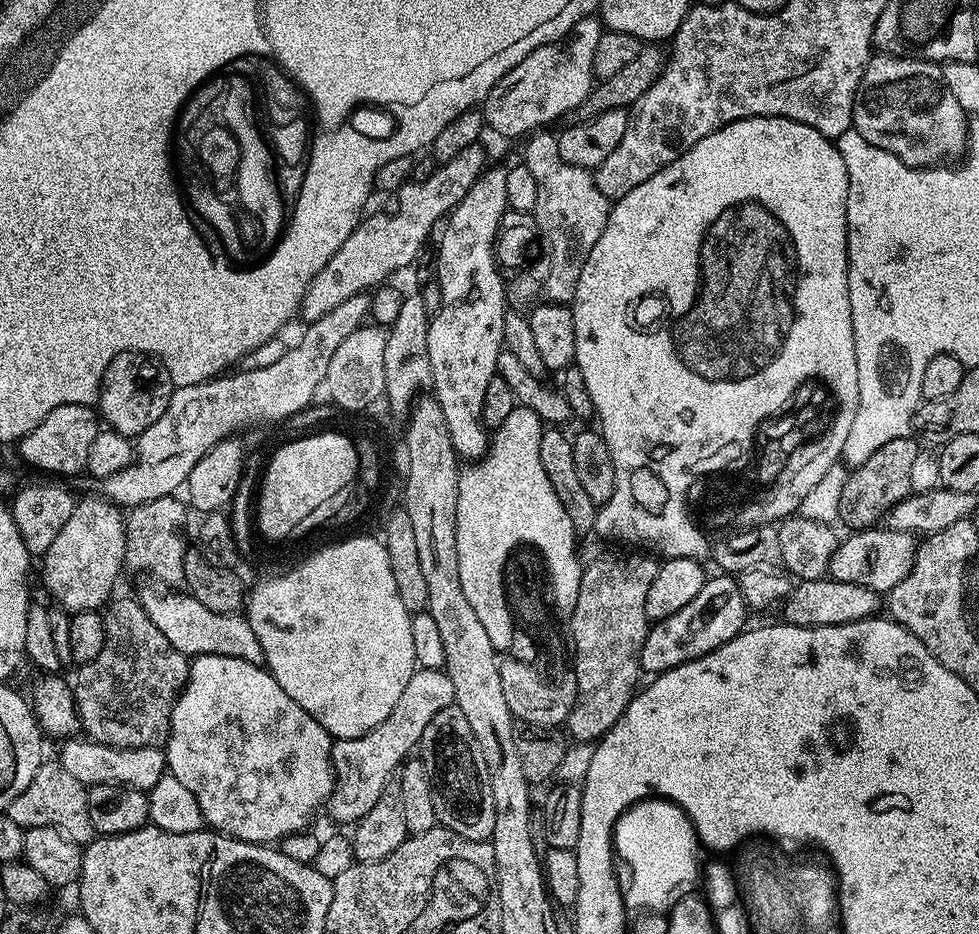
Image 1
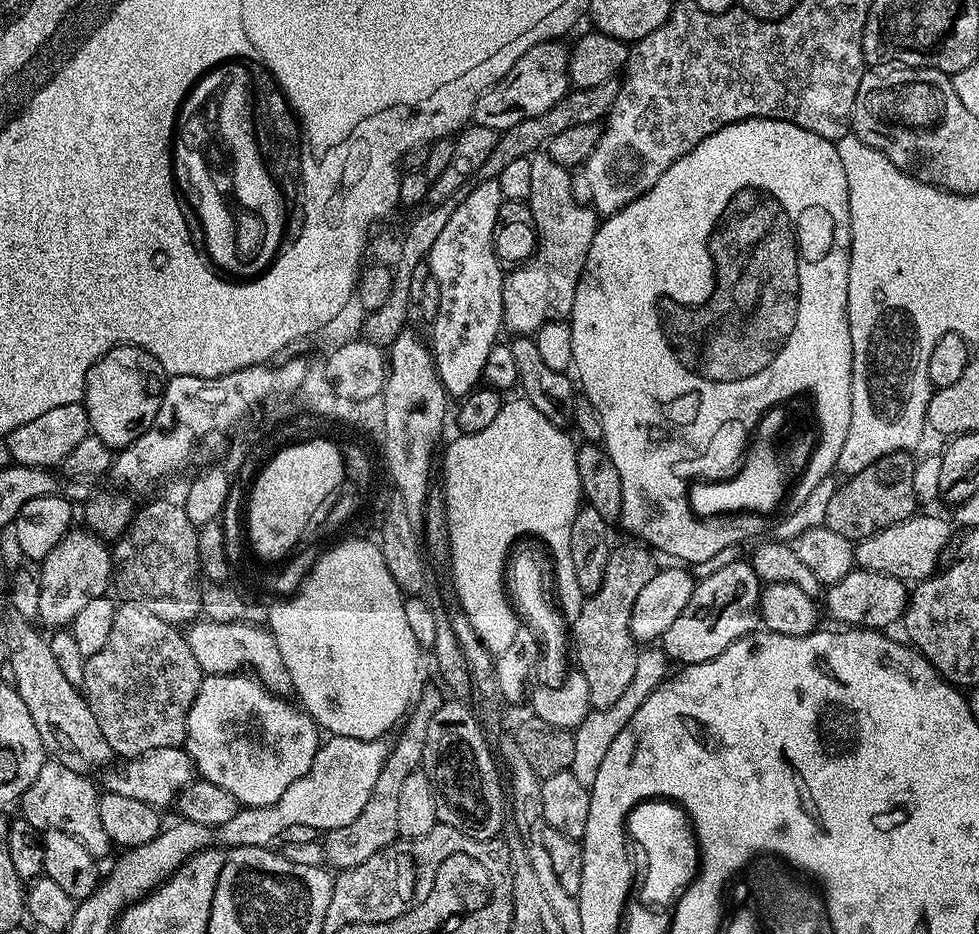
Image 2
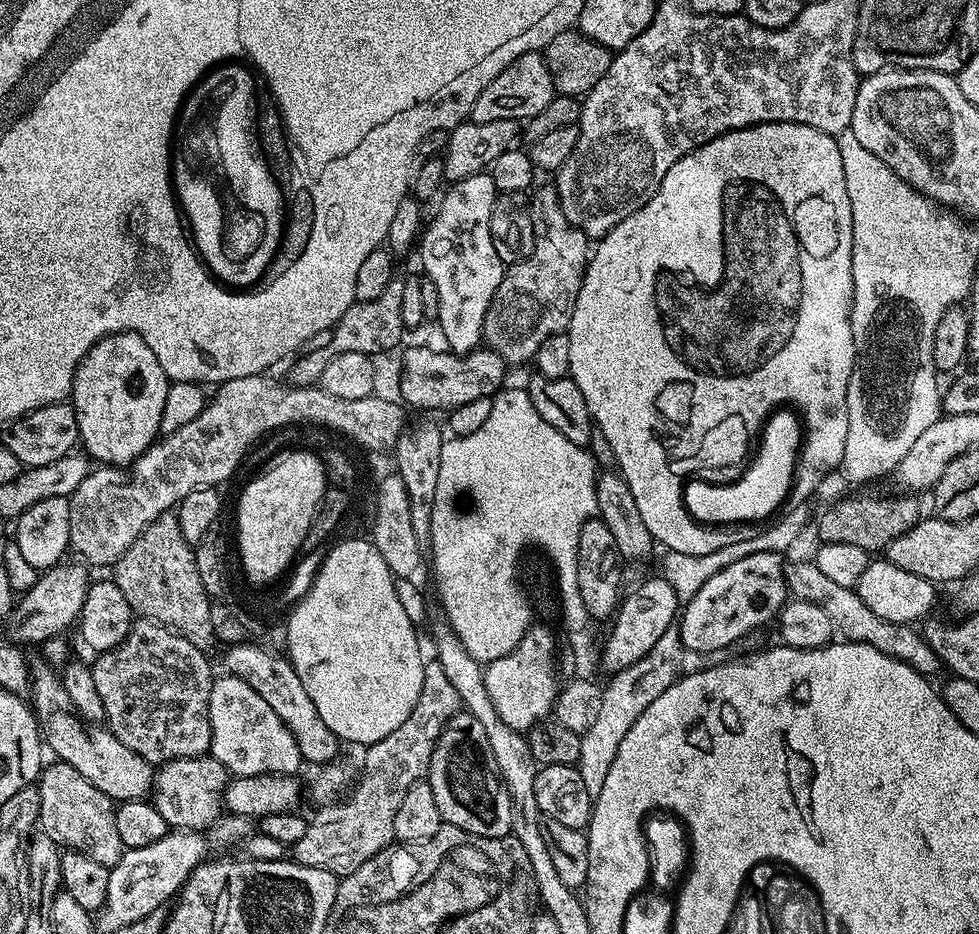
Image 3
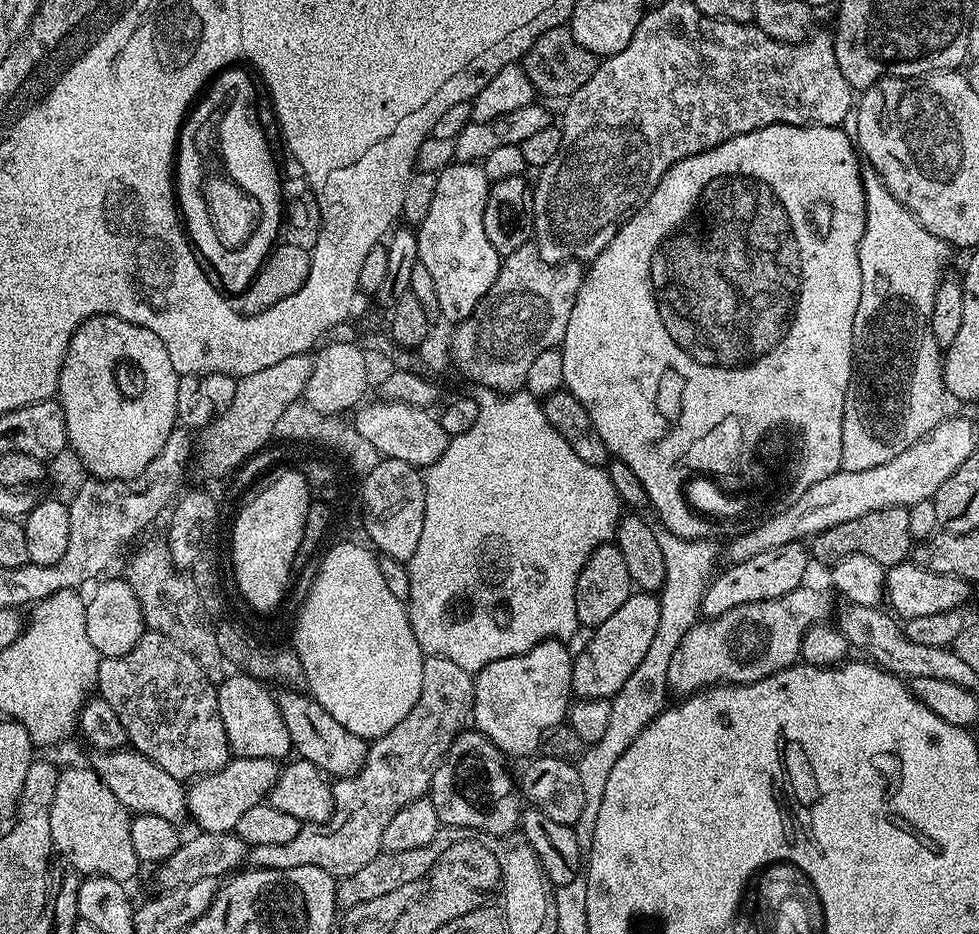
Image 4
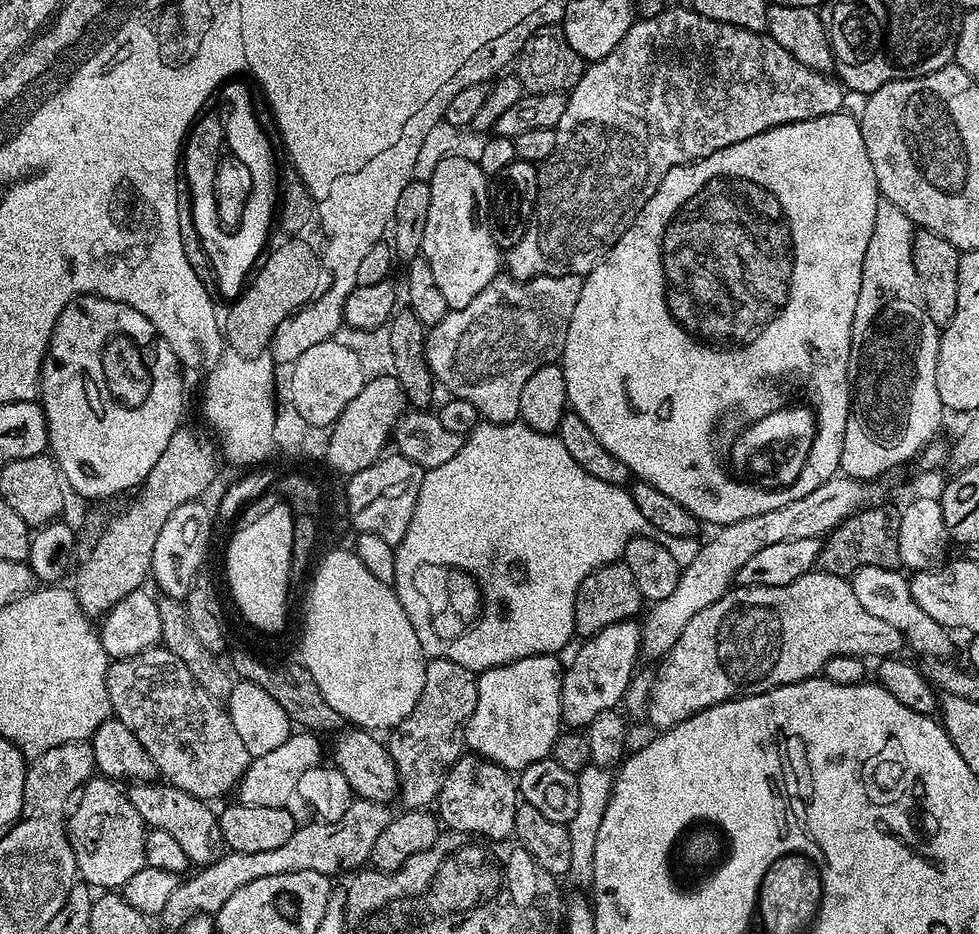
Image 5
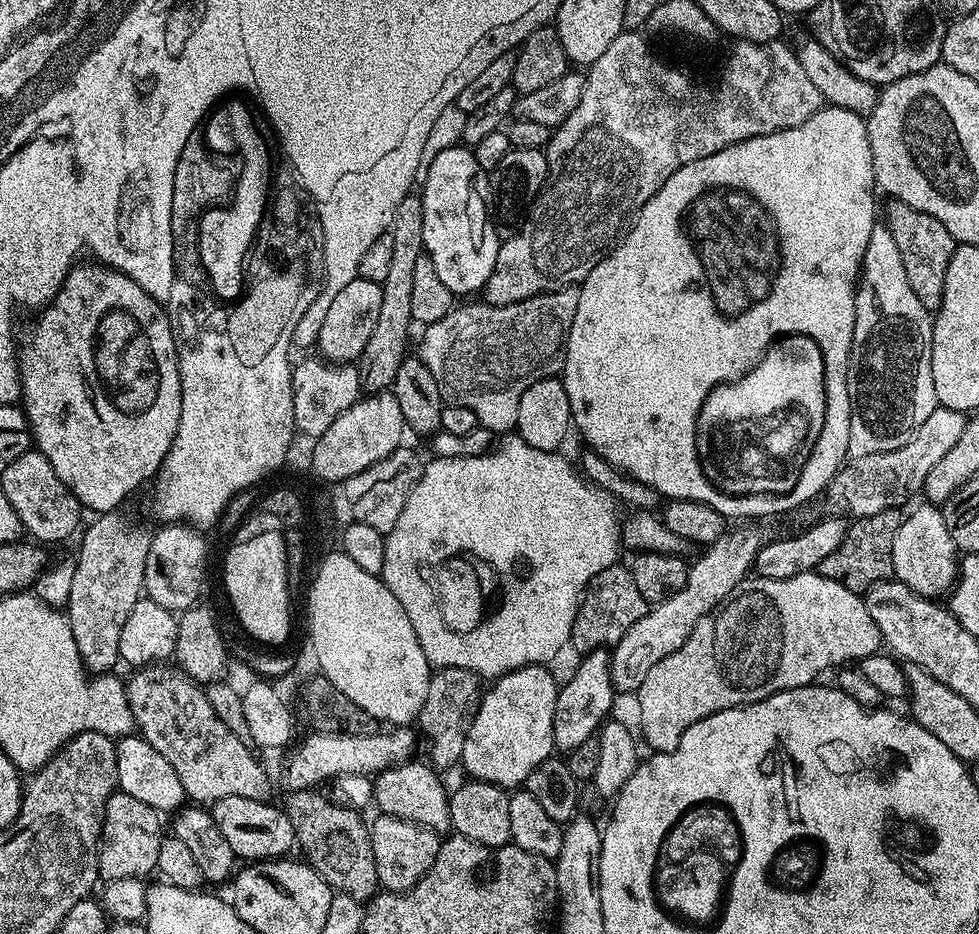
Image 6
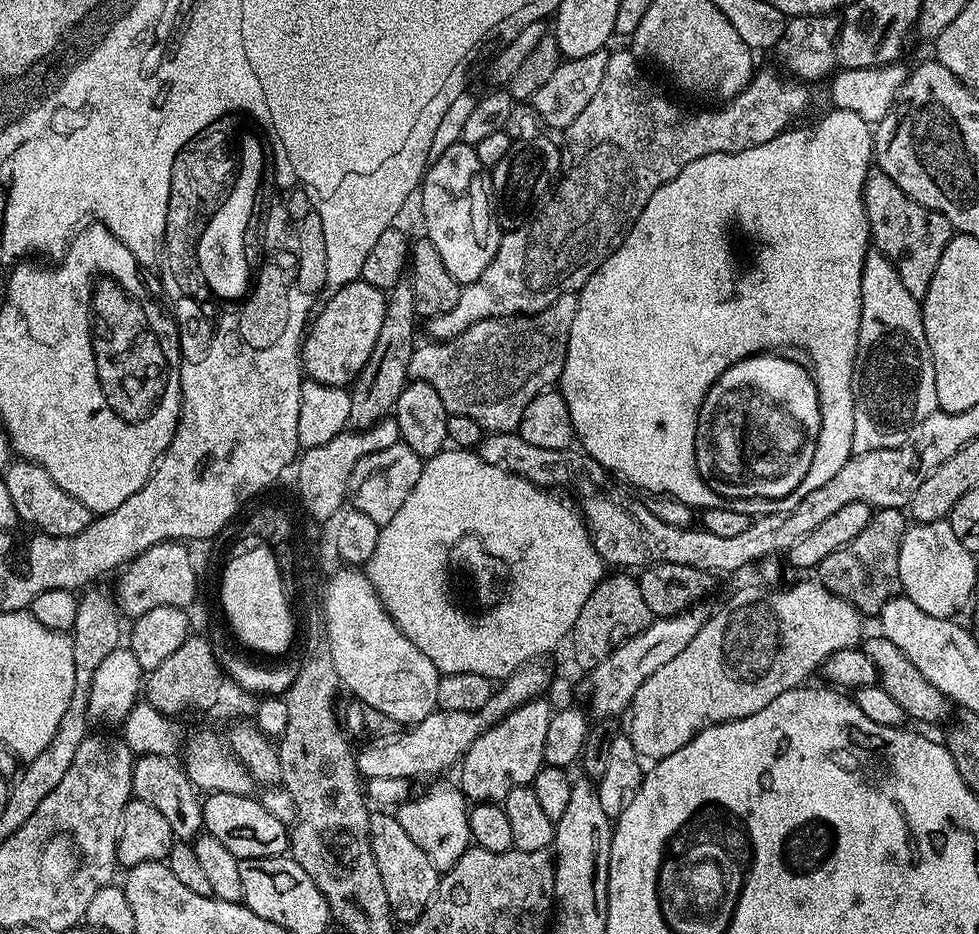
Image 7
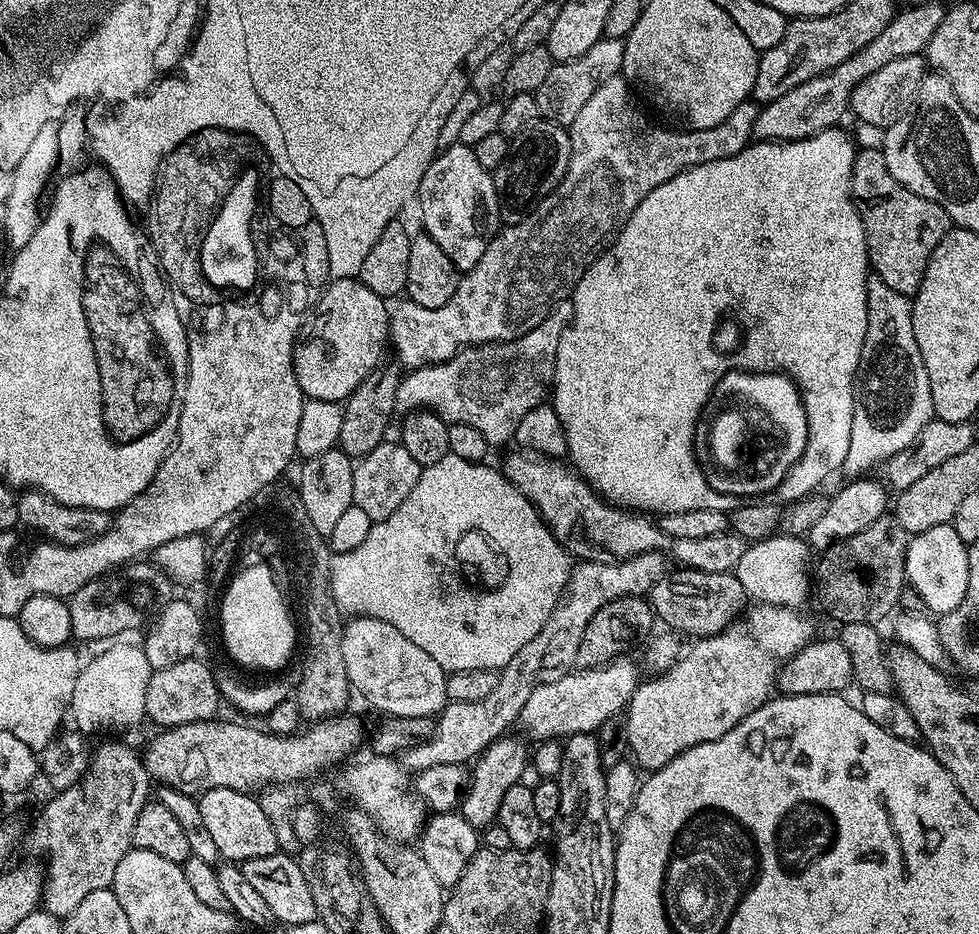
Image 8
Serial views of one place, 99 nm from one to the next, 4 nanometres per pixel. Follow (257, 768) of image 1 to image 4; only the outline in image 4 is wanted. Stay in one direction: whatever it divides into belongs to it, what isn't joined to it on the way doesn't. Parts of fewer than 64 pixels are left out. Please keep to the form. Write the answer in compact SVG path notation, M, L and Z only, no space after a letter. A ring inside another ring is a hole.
M232 674L219 685L216 697L222 722L226 726L226 738L237 757L266 758L277 762L283 761L287 752L293 751L290 742L290 730L282 722L282 714L276 705L276 697L267 692L261 681L252 676Z

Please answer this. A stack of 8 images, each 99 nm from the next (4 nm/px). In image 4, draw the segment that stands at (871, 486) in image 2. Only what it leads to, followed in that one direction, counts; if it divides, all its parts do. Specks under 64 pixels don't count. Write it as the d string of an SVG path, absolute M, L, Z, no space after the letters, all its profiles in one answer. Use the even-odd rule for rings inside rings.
M887 508L874 510L870 514L862 514L862 518L850 518L850 522L841 522L839 526L830 526L830 530L822 530L822 534L811 537L810 556L825 566L837 564L850 554L866 554L866 558L874 558L885 570L895 564L905 563L914 548L914 538L910 534L910 514L906 508Z

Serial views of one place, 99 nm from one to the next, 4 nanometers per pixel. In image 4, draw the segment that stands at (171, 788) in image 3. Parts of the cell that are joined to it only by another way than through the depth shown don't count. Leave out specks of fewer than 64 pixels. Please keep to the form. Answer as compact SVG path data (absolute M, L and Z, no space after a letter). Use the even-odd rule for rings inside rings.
M241 756L229 760L222 770L191 781L186 788L190 820L197 824L195 827L201 832L233 831L238 818L242 818L250 806L265 803L274 782L280 777L280 769L277 761Z

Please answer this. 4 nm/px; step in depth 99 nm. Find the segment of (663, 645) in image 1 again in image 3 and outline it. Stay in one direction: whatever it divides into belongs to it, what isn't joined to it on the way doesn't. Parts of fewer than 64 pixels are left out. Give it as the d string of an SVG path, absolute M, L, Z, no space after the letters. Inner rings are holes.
M778 552L746 554L738 562L730 562L694 598L683 605L678 616L680 643L689 653L716 652L728 648L747 632L760 628L777 619L780 607L789 599L790 593L784 581L785 557Z

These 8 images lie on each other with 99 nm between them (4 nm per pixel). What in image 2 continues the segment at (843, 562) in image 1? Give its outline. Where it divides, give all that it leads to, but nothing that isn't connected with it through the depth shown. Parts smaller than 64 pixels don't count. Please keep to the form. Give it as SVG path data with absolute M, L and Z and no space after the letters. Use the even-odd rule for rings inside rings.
M917 514L902 522L894 522L894 526L886 526L886 530L878 530L878 534L855 545L855 567L893 576L905 582L919 582L935 576L941 567L940 559L943 558L948 543L949 548L953 543L954 524L951 519L948 520L943 520L940 516Z

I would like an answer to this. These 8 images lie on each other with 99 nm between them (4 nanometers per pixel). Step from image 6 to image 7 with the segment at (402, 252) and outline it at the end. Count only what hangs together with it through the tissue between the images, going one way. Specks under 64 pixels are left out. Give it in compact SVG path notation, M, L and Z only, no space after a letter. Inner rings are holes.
M401 282L387 295L384 322L378 333L375 348L364 368L351 383L349 425L356 430L371 428L385 419L408 383L408 368L413 356L418 317L414 306L414 294L411 285Z

